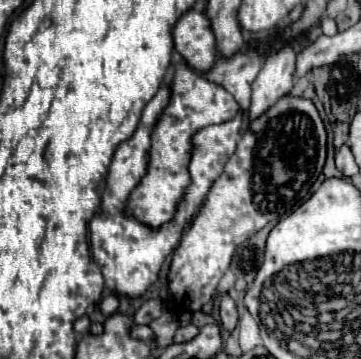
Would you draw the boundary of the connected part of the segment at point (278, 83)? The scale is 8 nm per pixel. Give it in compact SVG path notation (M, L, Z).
M283 46L279 54L271 54L265 58L261 72L253 82L251 106L247 110L247 118L255 120L263 116L281 96L285 96L293 88L293 70L295 70L295 52L293 46Z

